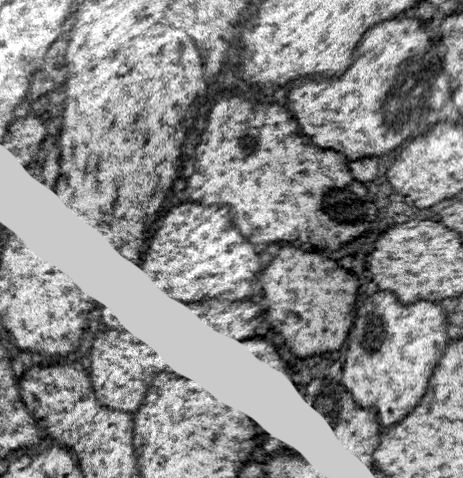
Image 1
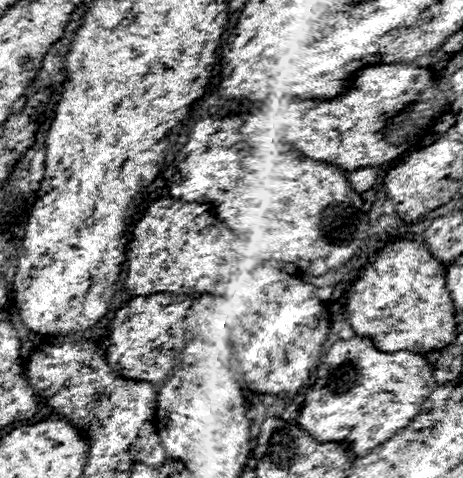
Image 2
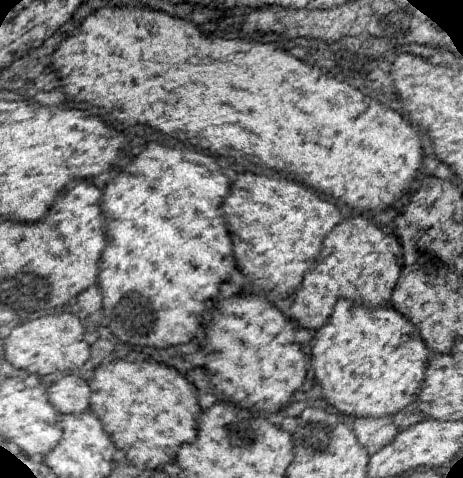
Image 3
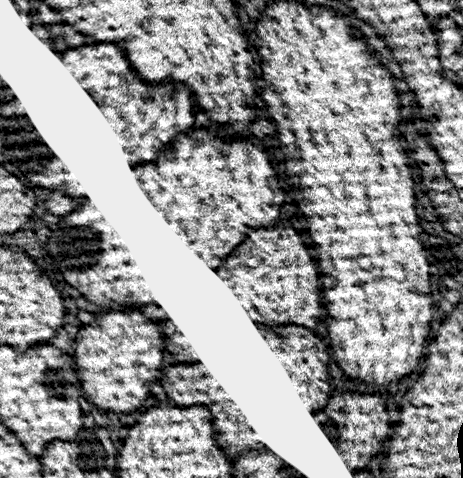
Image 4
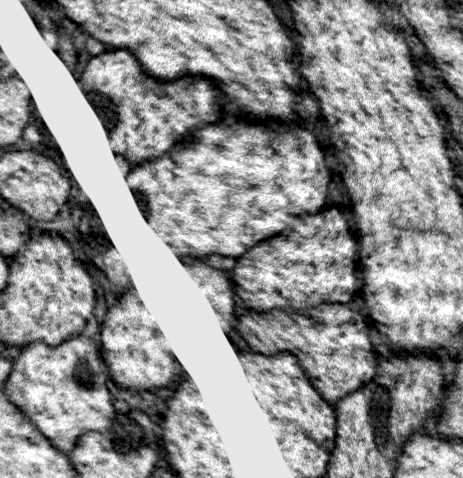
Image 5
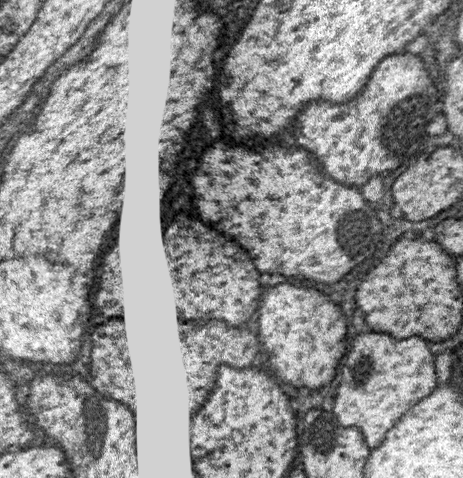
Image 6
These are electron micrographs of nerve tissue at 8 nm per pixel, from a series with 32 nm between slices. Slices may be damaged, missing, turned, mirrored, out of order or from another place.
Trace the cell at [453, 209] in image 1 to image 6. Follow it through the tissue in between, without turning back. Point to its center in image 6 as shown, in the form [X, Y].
[455, 236]

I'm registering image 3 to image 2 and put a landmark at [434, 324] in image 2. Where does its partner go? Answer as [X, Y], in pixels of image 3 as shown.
[136, 441]

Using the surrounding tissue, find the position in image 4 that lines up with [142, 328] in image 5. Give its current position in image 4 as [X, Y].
[122, 355]

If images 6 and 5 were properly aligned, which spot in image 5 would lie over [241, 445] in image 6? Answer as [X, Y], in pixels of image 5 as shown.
[289, 436]

